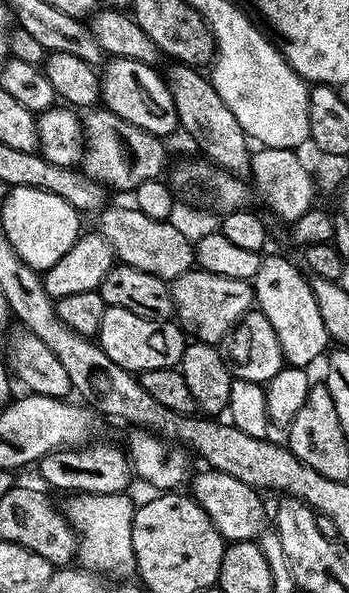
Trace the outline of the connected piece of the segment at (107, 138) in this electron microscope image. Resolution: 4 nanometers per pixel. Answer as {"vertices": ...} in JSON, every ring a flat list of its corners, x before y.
{"vertices":[[105,108,87,109,81,119,84,135,84,153,80,163,82,173,111,191,126,192,132,192,144,184,144,180,163,177,162,169,168,159,163,139,152,132,144,132,144,128,136,128,136,124,128,124,128,120]]}

